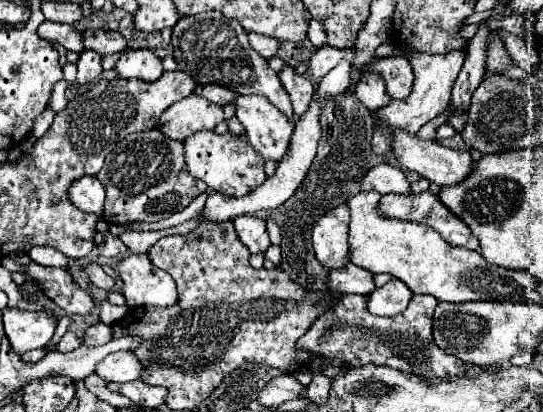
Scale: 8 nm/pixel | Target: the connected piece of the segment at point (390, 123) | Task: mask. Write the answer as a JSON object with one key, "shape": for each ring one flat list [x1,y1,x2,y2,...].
{"shape":[[453,51,453,53,447,53,447,55,435,55,435,57,429,57,427,53,417,53,417,55,409,55,407,59,409,59,409,63,413,67,413,73,415,73,413,91,409,93,409,99,391,101,387,107,379,109,377,127,375,127,373,141,371,141,372,150,377,155,385,155,385,153,391,151,395,131,417,133,427,121,435,119,437,115,441,115,449,107,451,87,453,87,459,71,463,67,465,53,463,51]]}

